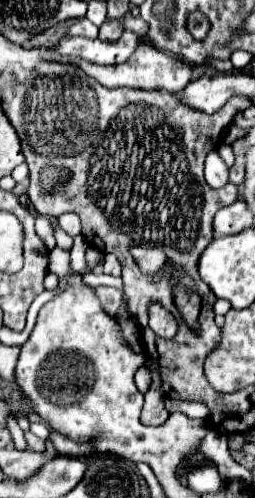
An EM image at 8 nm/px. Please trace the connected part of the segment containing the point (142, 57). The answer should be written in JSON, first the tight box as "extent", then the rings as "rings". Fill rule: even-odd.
{"extent":[55,43,191,93],"rings":[[[141,43],[137,47],[137,51],[121,65],[105,67],[105,65],[95,65],[95,63],[89,63],[89,61],[83,61],[83,59],[71,59],[71,57],[63,57],[63,55],[57,55],[55,59],[81,67],[87,75],[95,77],[101,85],[105,85],[109,89],[113,89],[113,87],[135,87],[135,89],[161,89],[161,91],[169,91],[169,93],[179,93],[191,81],[191,67],[187,63],[173,59],[163,51],[157,51],[149,43]]]}

